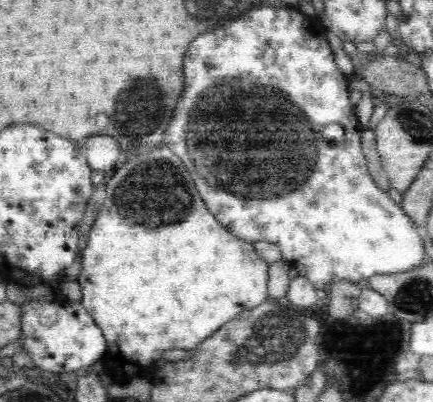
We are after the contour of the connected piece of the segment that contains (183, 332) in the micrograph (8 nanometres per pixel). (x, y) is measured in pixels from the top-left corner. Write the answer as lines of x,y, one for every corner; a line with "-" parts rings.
157,148
155,152
149,154
127,154
123,158
129,158
127,162
123,160
120,164
125,166
117,166
109,176
106,177
106,199
97,215
93,216
93,225
89,234
87,247
82,252
83,269
78,277
79,285
82,289
82,301
80,302
92,316
95,324
103,331
105,341
107,341
107,351
105,357
101,358
101,362
105,364
107,371
111,372
114,382
124,382
137,378
138,373
149,366
155,359
159,359
162,355
173,348
191,351
197,347
203,340
209,338
213,332
217,332
223,324
233,320
243,310
251,310
259,304
263,304
268,299
268,280
269,280
269,263
265,262
255,252
253,244
243,241
231,231
229,228
223,227
215,216
209,213
209,209
201,200
189,172
183,168
181,160
169,150
169,148

